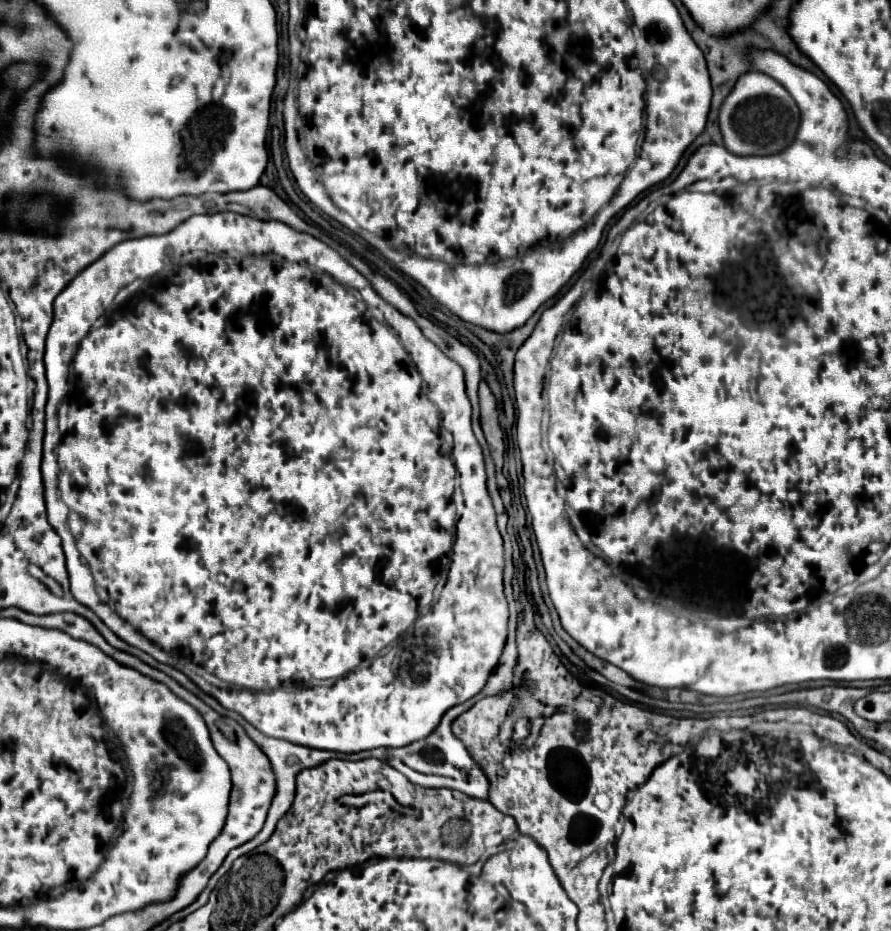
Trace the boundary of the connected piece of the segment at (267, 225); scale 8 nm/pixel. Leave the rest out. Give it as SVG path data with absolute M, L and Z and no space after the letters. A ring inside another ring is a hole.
M219 212L219 214L203 214L203 216L191 216L191 218L189 218L189 220L185 220L185 222L181 222L181 224L179 224L179 228L173 228L173 230L171 230L171 232L167 232L167 234L161 234L161 236L159 236L159 234L151 234L151 236L143 236L143 238L137 238L137 240L125 240L125 242L121 242L121 244L117 244L117 246L113 246L113 248L111 248L111 250L109 250L109 252L105 252L105 256L101 256L101 258L99 258L99 260L95 260L95 262L93 262L93 264L89 264L89 266L87 266L87 268L83 268L83 270L81 270L81 272L79 272L79 274L77 274L77 276L75 276L75 278L73 278L73 280L71 280L71 282L69 282L69 284L67 284L67 286L65 286L65 290L63 290L63 292L61 292L61 294L59 294L59 296L57 296L57 298L55 298L55 302L53 302L53 314L55 314L55 316L53 316L53 324L51 324L51 328L49 328L49 334L47 334L47 342L45 342L45 356L43 356L43 362L45 362L45 370L47 370L47 382L48 382L48 386L49 386L49 391L48 391L48 400L47 400L47 406L45 406L45 440L43 440L43 459L42 459L42 462L41 462L41 474L43 474L43 486L45 486L45 504L47 504L47 520L49 520L49 524L51 524L51 526L53 526L53 528L55 528L55 532L57 532L57 534L59 534L59 536L63 536L63 552L65 552L65 558L67 558L67 572L69 572L69 580L71 580L71 594L73 594L73 596L75 596L75 600L77 600L77 602L81 602L81 604L85 604L85 606L87 606L87 608L91 608L91 610L93 610L93 612L95 612L95 614L97 614L97 616L99 616L99 618L101 618L101 620L103 620L103 622L105 622L105 624L107 624L107 626L109 626L109 628L111 628L111 630L113 630L113 632L115 632L115 634L117 634L117 636L119 636L119 638L123 638L123 640L127 640L127 642L129 642L129 644L131 644L131 646L137 646L137 648L139 648L139 650L143 650L143 652L147 652L147 654L151 654L151 656L153 656L153 658L155 658L155 660L159 660L159 662L163 662L163 664L169 664L169 666L175 666L175 668L177 668L177 670L181 670L181 672L183 672L183 674L185 674L185 676L189 676L189 678L191 678L191 680L193 680L193 682L195 682L195 684L197 684L197 686L199 686L199 688L201 688L201 690L205 690L205 692L207 692L207 694L209 694L209 696L213 696L213 698L217 698L217 702L219 702L219 704L221 704L221 706L225 706L225 708L229 708L229 710L235 710L235 712L237 712L237 714L241 714L241 716L243 716L243 718L245 718L245 720L247 720L247 722L249 722L249 724L253 724L253 726L255 726L255 728L257 728L257 730L259 730L259 732L263 732L263 734L265 734L265 736L271 736L271 738L279 738L279 740L289 740L289 742L293 742L293 744L301 744L301 746L309 746L309 748L319 748L319 750L335 750L335 752L361 752L361 750L373 750L373 748L381 748L381 746L387 746L387 748L389 748L389 746L405 746L405 744L411 744L411 742L413 742L413 740L419 740L419 738L425 738L425 736L427 736L427 734L429 734L429 732L433 732L433 730L435 730L435 728L437 728L437 724L439 724L439 720L441 720L441 716L443 716L443 712L445 712L445 710L447 710L447 708L451 708L451 706L455 706L455 704L461 704L461 702L465 702L465 700L469 700L469 698L471 698L471 696L475 696L475 694L477 694L477 692L479 692L479 690L481 690L481 688L483 688L483 686L485 686L485 682L487 682L487 678L489 678L489 674L491 674L491 672L493 672L493 668L495 668L495 666L497 666L497 660L499 660L499 654L501 654L501 650L503 650L503 644L505 644L505 638L507 638L507 616L509 616L509 612L507 612L507 600L505 600L505 594L503 594L503 540L501 540L501 534L499 534L499 530L497 530L497 524L495 524L495 510L493 510L493 504L491 504L491 498L489 498L489 494L487 494L487 488L485 488L485 478L487 478L487 476L485 476L485 464L483 464L483 454L481 454L481 446L479 446L479 442L477 442L477 440L475 440L475 436L473 436L473 430L471 430L471 402L469 402L469 398L467 398L467 394L465 394L465 382L463 382L463 370L461 370L461 368L459 368L459 366L457 366L457 364L455 364L455 362L453 362L453 360L449 360L449 358L447 358L447 356L445 356L445 354L443 354L443 352L441 352L441 350L439 350L439 348L437 348L437 346L435 346L435 344L433 344L433 342L429 342L429 340L427 340L427 338L425 338L425 336L423 336L423 334L421 334L421 330L419 330L419 328L417 328L417 324L415 324L415 322L413 322L413 320L411 320L411 318L407 318L407 316L403 316L403 314L401 314L401 312L397 312L397 310L395 310L395 308L393 308L393 306L389 306L389 304L387 304L387 302L385 302L385 300L383 300L383 298L379 298L379 296L377 296L377 292L375 292L375 290L373 290L373 288L371 288L371 284L369 284L369 282L367 282L367 280L365 280L365 278L363 278L363 276L361 276L361 274L359 274L359 272L357 272L357 270L355 270L355 268L353 268L353 266L349 266L349 264L347 264L347 262L345 262L345 260L343 260L343 258L341 258L341 256L339 256L339 254L337 254L337 252L335 252L335 250L333 250L333 248L329 248L329 246L327 246L327 244L325 244L325 242L321 242L321 240L317 240L317 238L313 238L313 236L311 236L311 234L303 234L303 232L297 232L297 230L293 230L293 228L289 228L289 226L285 226L285 224L281 224L281 222L273 222L273 220L269 220L269 222L261 222L261 220L255 220L255 218L249 218L249 216L241 216L241 214L233 214L233 212ZM231 250L237 250L237 252L253 252L253 254L265 254L265 252L273 252L273 254L277 254L277 256L271 256L271 254L265 254L265 256L241 256L241 258L238 258L238 256L233 256L233 255L230 255L230 254L227 254L227 253L226 253L226 252L231 252ZM309 264L311 264L311 266L317 266L317 268L319 268L319 270L325 270L325 272L313 272L313 268L309 268ZM138 280L139 280L139 281L142 281L142 282L143 282L143 283L144 283L144 281L145 281L145 282L147 282L147 281L148 281L148 282L147 282L147 290L145 290L145 292L141 292L141 294L139 294L139 296L137 296L137 300L135 300L135 304L131 304L131 306L127 306L127 304L125 304L125 306L117 306L117 308L115 308L115 310L111 310L111 312L107 312L107 314L111 314L111 316L103 316L103 318L101 318L101 320L99 320L99 322L97 322L97 324L95 324L95 320L97 320L97 318L99 318L99 316L101 316L101 314L103 314L103 312L105 312L105 310L107 310L107 308L109 308L109 304L113 304L113 301L114 301L114 299L115 299L115 297L116 297L116 296L117 296L117 295L118 295L118 293L119 293L119 292L120 292L120 291L121 291L121 290L122 290L122 289L121 289L121 288L128 288L128 287L130 287L130 286L132 286L132 285L133 285L133 284L136 284L136 288L137 288L137 291L138 291L138 290L139 290L139 292L136 292L136 294L138 294L138 293L140 293L140 289L138 289L138 288L140 288L140 285L139 285L139 287L138 287L138 282L137 282L137 281L138 281ZM71 362L73 362L73 368L75 368L75 374L77 374L77 390L73 390L73 391L70 391L70 390L71 390L71 389L70 389L70 388L69 388L69 384L68 384L68 383L69 383L69 375L70 375L70 374L71 374L71 373L69 373L69 372L71 372L71 371L72 371L72 368L71 368ZM441 428L443 428L443 430L447 430L447 432L449 432L449 434L451 434L451 438L455 438L455 440L453 440L453 446L449 446L449 444L447 444L447 442L445 442L445 438L443 438L443 436L441 436ZM95 586L99 586L99 588L103 588L103 590L105 590L105 592L107 592L107 594L109 594L109 600L111 600L111 602L113 602L113 604L115 604L115 610L111 610L111 608L109 608L109 606L107 606L107 604L105 604L105 602L101 602L101 600L99 600L99 594L97 594L97 592L95 592ZM439 600L441 600L441 606L439 606L439 612L432 612L432 609L433 609L433 606L434 606L434 605L435 605L435 604L436 604L436 603L437 603L437 602L438 602L438 601L439 601ZM392 647L396 647L396 648L400 648L400 649L396 649L396 650L402 650L402 653L401 653L401 661L400 661L400 666L399 666L399 662L397 662L397 660L395 660L395 650L389 650L389 649L390 649L390 648L391 648L391 649L392 649ZM365 658L375 658L375 660L373 660L373 662L371 662L371 666L367 666L367 668L357 668L357 666L359 666L359 664L361 664L361 660L365 660ZM197 668L203 668L203 676L201 676L201 674L199 674L199 672L197 672Z

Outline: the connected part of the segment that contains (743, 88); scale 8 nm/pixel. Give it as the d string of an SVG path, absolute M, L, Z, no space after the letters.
M747 72L737 80L719 110L719 130L723 146L739 156L775 154L793 142L799 126L799 108L789 92L761 72Z

